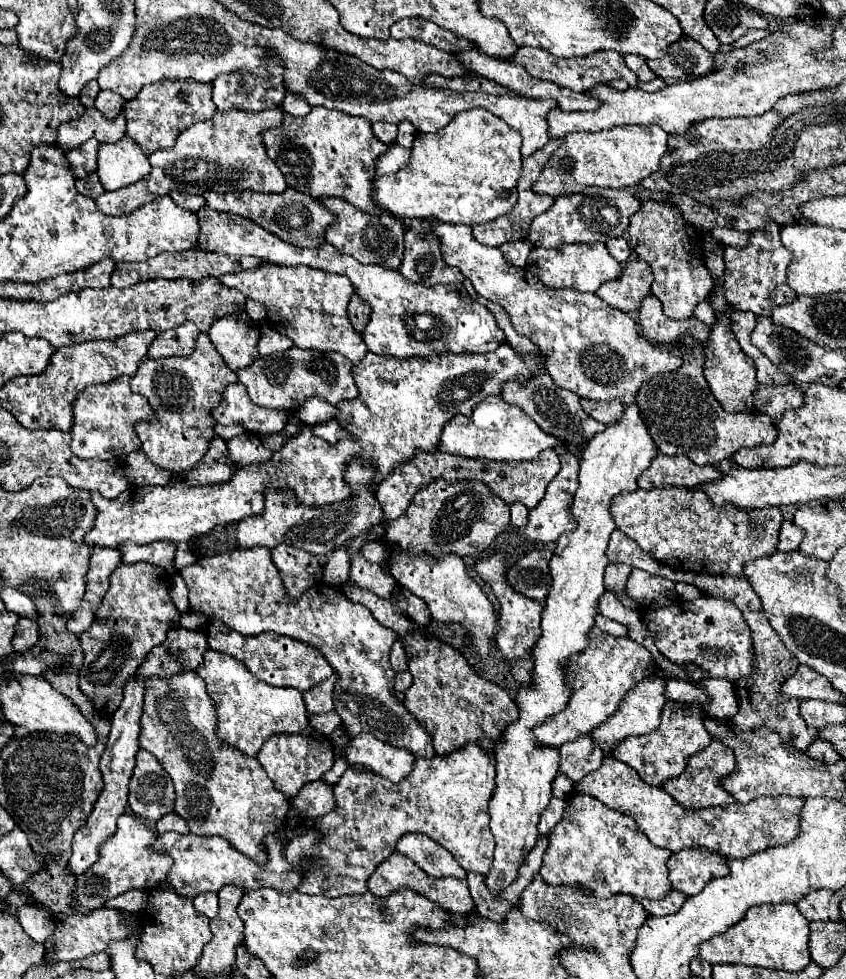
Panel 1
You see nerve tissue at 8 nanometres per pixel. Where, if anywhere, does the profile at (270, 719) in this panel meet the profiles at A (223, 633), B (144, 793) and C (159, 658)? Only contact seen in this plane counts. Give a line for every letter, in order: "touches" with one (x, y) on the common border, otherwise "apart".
A: touches (251, 672)
B: apart
C: touches (202, 659)

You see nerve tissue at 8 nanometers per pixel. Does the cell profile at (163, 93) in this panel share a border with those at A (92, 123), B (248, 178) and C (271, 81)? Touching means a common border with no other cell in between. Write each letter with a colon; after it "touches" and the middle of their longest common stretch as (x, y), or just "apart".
A: touches (126, 120)
B: touches (179, 133)
C: touches (211, 96)

